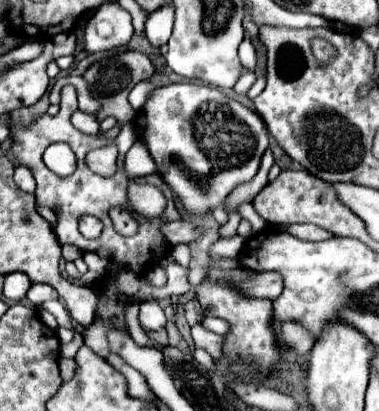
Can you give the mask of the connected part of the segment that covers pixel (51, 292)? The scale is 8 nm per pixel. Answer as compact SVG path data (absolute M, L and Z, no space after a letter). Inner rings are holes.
M33 283L31 289L29 289L29 293L27 293L27 299L29 299L31 303L39 305L39 303L45 303L45 301L51 301L51 299L59 299L59 295L57 295L57 291L55 291L51 285L47 285L47 283Z

